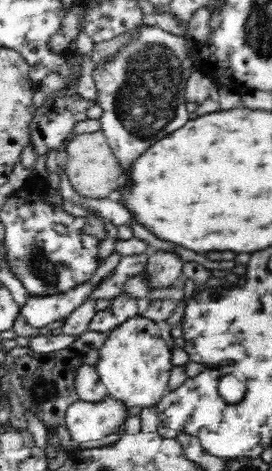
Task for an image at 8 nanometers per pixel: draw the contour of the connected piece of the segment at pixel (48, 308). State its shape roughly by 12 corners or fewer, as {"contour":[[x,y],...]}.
{"contour":[[109,255],[88,281],[48,297],[32,297],[20,308],[27,323],[42,329],[65,320],[92,298],[118,267]]}

